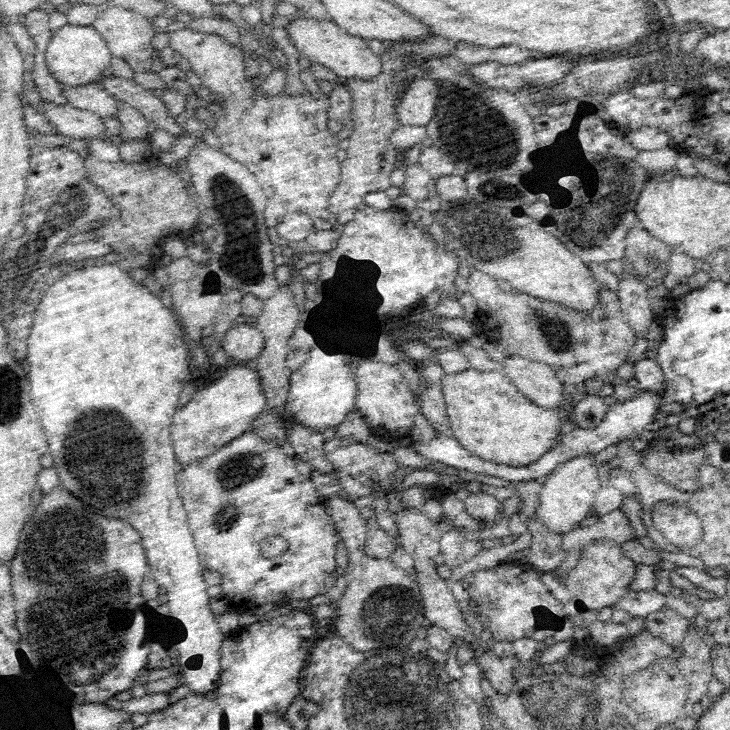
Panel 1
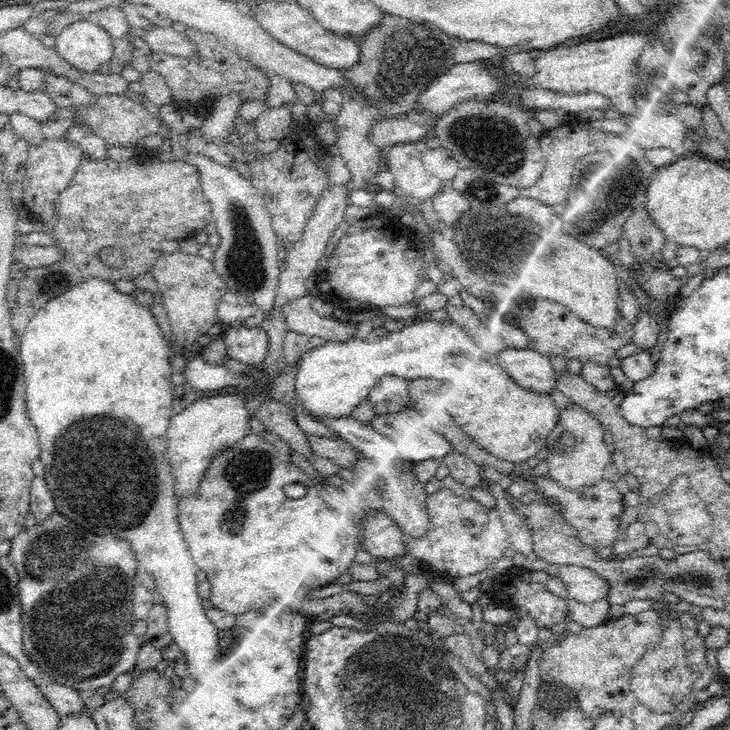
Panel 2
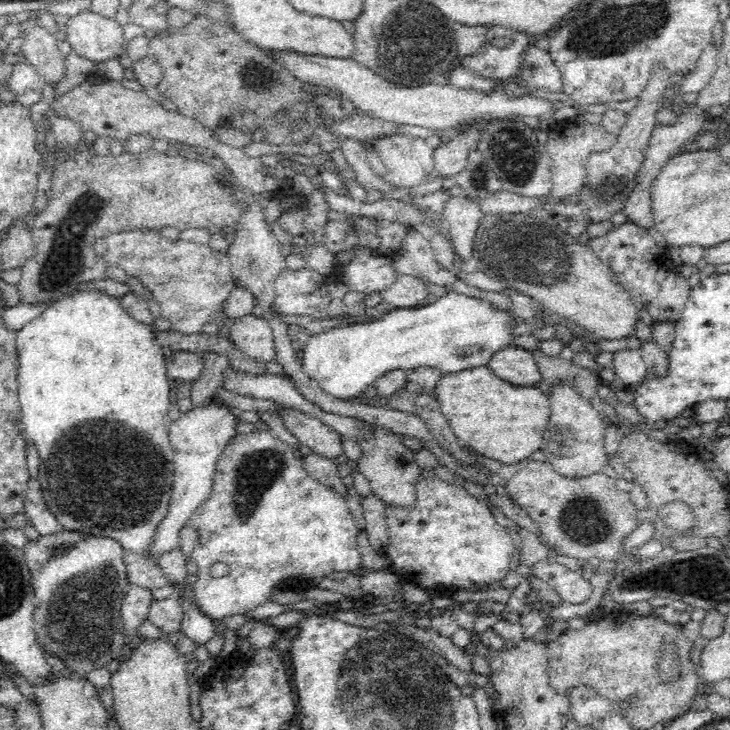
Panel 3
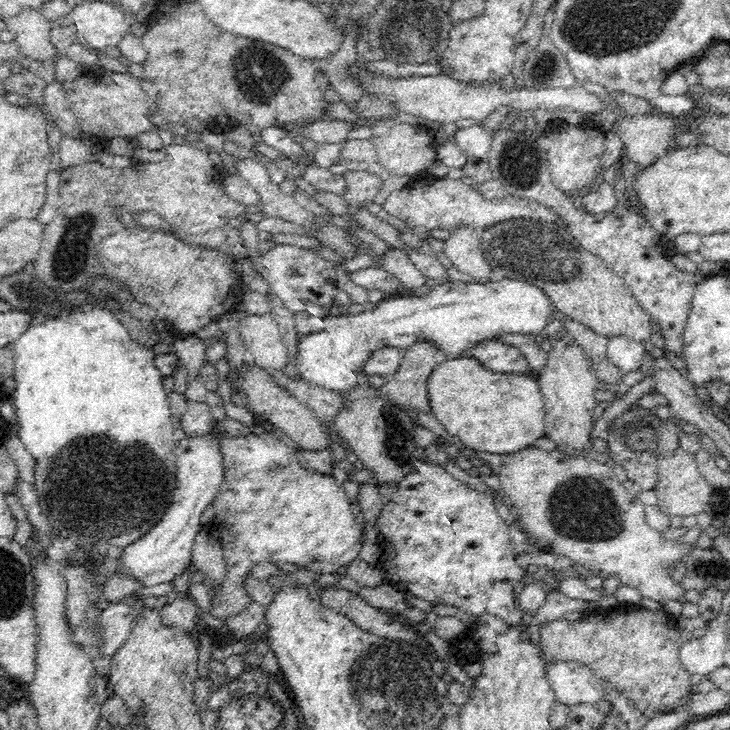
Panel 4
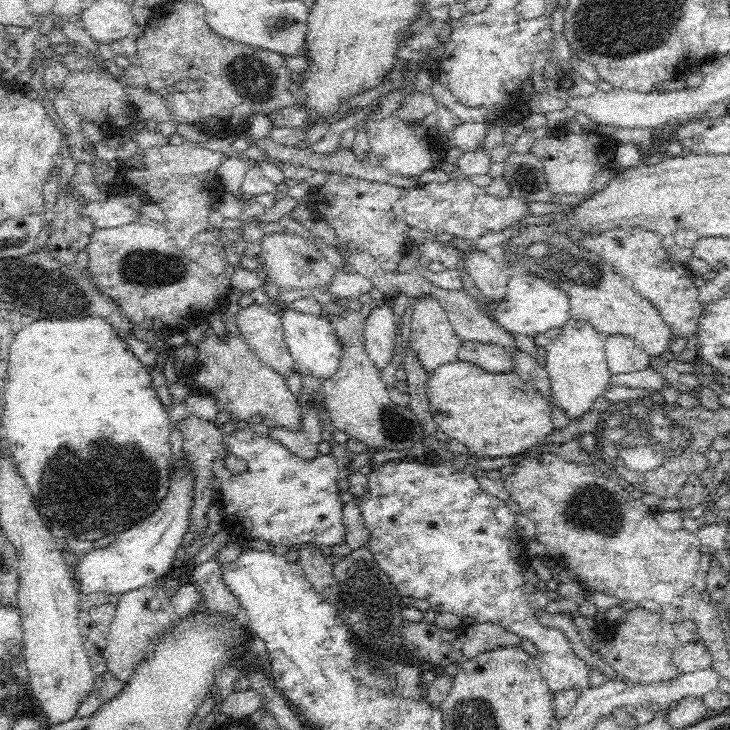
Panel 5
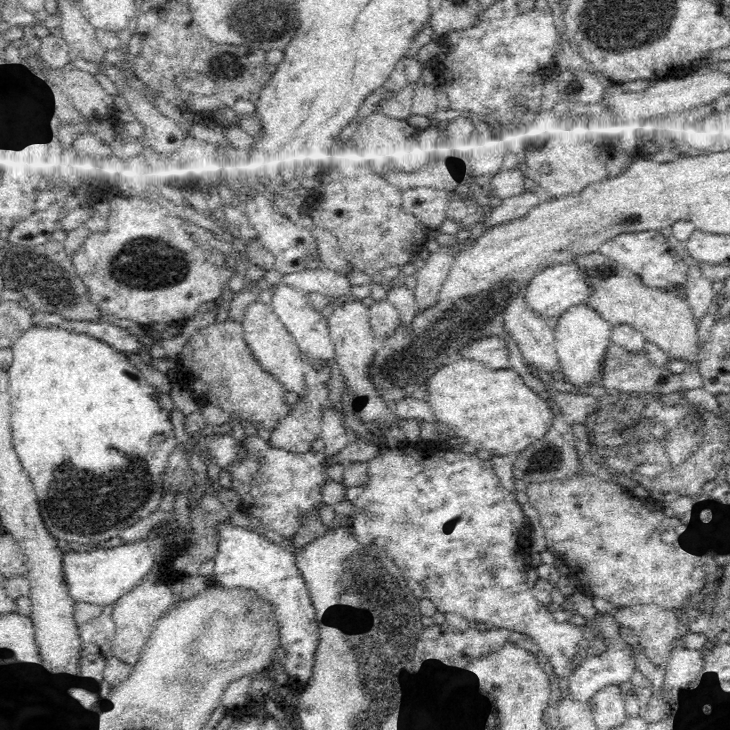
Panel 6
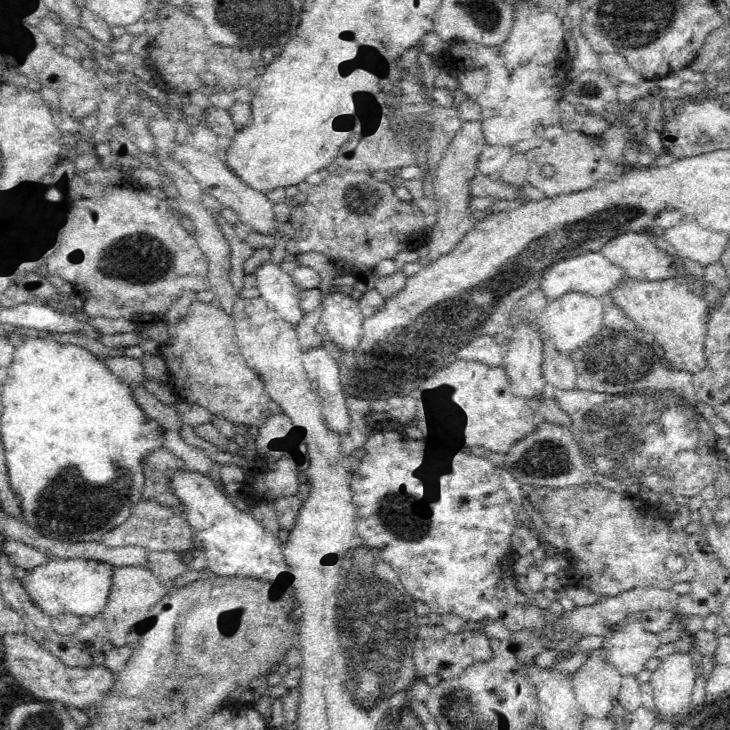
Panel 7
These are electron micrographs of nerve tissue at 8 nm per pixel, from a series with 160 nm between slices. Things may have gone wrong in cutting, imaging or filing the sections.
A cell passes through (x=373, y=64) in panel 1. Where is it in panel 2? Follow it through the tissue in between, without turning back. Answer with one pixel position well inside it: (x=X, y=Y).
(x=289, y=23)

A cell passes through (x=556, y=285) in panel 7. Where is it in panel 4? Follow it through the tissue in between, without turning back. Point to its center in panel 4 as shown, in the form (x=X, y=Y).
(x=457, y=316)

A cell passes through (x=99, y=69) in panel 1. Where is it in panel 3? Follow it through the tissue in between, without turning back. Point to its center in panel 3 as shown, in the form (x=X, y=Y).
(x=97, y=39)

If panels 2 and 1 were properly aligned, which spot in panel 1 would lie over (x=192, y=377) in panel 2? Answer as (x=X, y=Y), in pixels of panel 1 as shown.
(x=194, y=374)

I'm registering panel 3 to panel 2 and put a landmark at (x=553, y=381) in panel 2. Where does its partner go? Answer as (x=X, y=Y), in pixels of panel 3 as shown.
(x=551, y=384)

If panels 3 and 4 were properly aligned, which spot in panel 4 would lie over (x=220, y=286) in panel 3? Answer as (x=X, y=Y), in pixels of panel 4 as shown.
(x=223, y=291)

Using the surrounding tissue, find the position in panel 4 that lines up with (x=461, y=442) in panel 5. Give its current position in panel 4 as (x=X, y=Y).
(x=458, y=437)

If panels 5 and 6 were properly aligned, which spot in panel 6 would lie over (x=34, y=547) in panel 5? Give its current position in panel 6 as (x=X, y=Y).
(x=39, y=547)

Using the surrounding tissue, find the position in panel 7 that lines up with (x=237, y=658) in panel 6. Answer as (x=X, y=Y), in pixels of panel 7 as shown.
(x=232, y=658)

